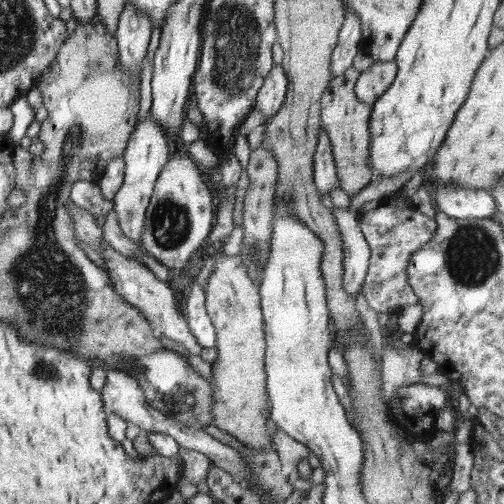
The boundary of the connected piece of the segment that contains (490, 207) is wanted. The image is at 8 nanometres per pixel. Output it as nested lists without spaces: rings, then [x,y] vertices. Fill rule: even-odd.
[[[444,184],[444,186],[437,186],[435,200],[438,204],[437,210],[454,218],[492,219],[492,214],[496,212],[494,197],[482,188],[468,190],[468,188]]]

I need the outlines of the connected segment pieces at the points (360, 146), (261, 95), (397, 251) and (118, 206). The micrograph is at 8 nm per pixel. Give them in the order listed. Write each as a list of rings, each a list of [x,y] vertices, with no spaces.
[[[354,67],[346,69],[344,74],[338,74],[336,78],[331,78],[328,86],[322,94],[321,104],[321,127],[328,132],[333,157],[338,172],[339,186],[348,194],[350,200],[356,198],[356,194],[360,194],[360,190],[364,190],[370,181],[376,177],[372,167],[368,165],[368,156],[370,156],[371,132],[368,120],[372,108],[364,102],[360,102],[355,93],[355,86],[360,72]]]
[[[275,65],[270,69],[264,84],[258,90],[256,106],[263,113],[264,122],[268,122],[283,105],[288,89],[288,77],[282,65]]]
[[[389,199],[379,200],[376,208],[372,206],[371,201],[368,204],[372,210],[364,210],[362,206],[357,213],[360,231],[364,233],[371,250],[368,272],[361,288],[362,294],[370,307],[379,313],[389,312],[394,306],[402,309],[406,305],[418,303],[413,288],[408,284],[406,268],[410,254],[428,240],[432,240],[437,229],[437,220],[418,212],[413,206],[405,208],[394,206]]]
[[[149,111],[143,121],[138,120],[135,123],[130,143],[126,146],[123,154],[125,160],[124,182],[113,198],[113,209],[116,211],[124,236],[128,236],[128,239],[140,248],[142,248],[142,232],[144,232],[144,222],[146,222],[146,210],[148,210],[156,180],[158,180],[164,164],[170,158],[168,150],[162,128],[152,120],[152,114]]]

